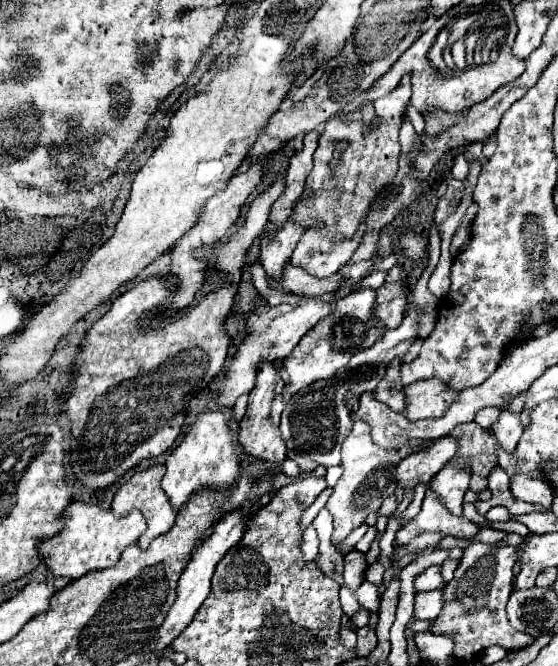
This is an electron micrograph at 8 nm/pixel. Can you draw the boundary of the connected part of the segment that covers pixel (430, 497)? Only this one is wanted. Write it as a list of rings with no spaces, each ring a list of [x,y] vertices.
[[[429,491],[423,499],[421,513],[412,519],[407,525],[396,533],[396,543],[405,545],[419,533],[425,531],[443,531],[453,537],[473,537],[475,535],[475,523],[471,523],[467,517],[455,517],[451,515],[439,499]]]

